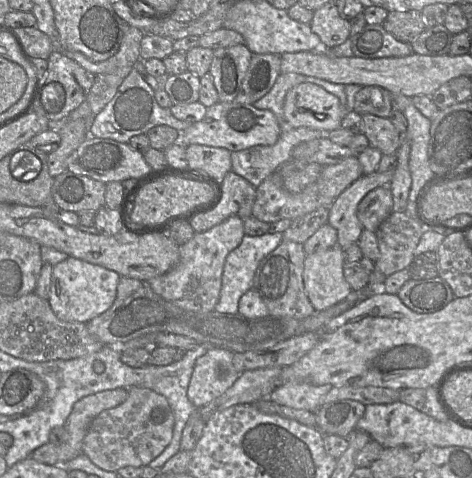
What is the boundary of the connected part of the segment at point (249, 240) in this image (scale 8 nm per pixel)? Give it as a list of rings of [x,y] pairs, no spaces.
[[[282,233],[244,235],[241,244],[226,258],[220,296],[214,311],[224,314],[238,313],[241,296],[253,289],[253,279],[258,265],[282,240]]]

